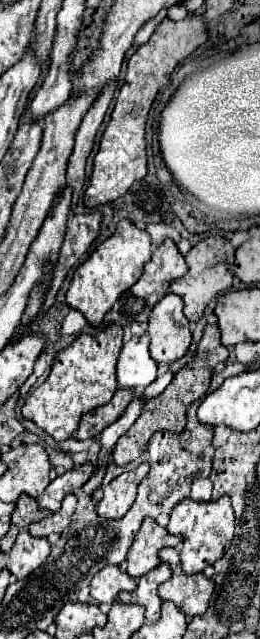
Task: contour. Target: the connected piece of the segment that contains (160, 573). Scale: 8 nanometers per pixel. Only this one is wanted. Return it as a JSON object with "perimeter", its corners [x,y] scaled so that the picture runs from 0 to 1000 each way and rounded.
{"perimeter":[[[615,881],[592,894],[562,897],[554,903],[538,903],[523,925],[462,928],[454,941],[546,947],[562,953],[562,969],[592,975],[592,972],[615,969],[615,947],[623,947],[623,937],[608,934],[600,919],[615,912],[631,912],[638,906],[654,906],[654,887],[646,887],[646,881]]]}

